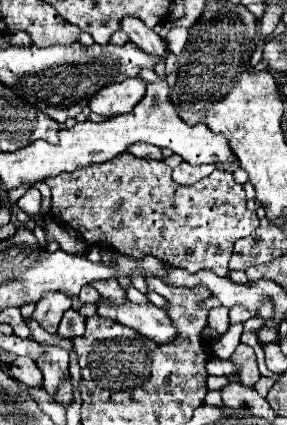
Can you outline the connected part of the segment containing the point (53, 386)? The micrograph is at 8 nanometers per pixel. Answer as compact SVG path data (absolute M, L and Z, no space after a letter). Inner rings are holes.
M44 346L44 348L48 350L48 358L44 358L36 364L44 374L44 382L42 382L44 390L50 396L56 396L58 384L64 382L68 376L68 352L58 346Z

